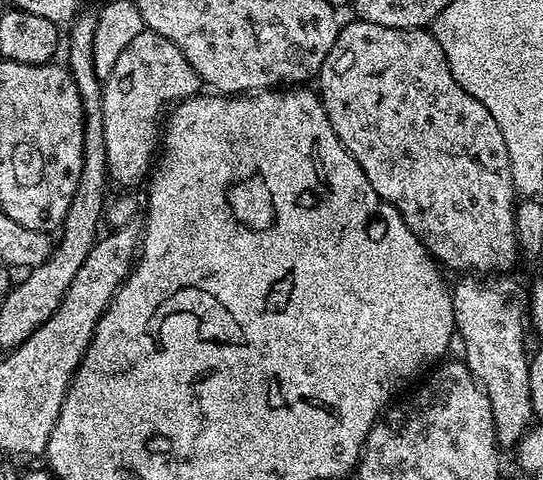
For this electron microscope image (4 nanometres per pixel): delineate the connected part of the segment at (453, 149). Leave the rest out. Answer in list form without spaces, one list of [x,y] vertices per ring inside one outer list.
[[[359,21],[345,22],[340,28],[338,37],[326,53],[326,61],[322,61],[320,74],[318,76],[318,94],[320,100],[324,102],[324,112],[326,117],[330,117],[330,125],[334,133],[342,141],[342,145],[358,161],[362,173],[366,173],[366,181],[374,185],[374,193],[378,193],[381,199],[398,209],[402,221],[422,241],[422,245],[432,258],[436,260],[441,268],[449,267],[452,271],[464,271],[460,273],[508,273],[513,269],[516,263],[516,251],[518,244],[516,242],[516,226],[514,225],[513,200],[508,200],[510,196],[510,183],[507,178],[501,179],[479,179],[476,176],[476,151],[497,151],[501,150],[500,130],[498,125],[494,125],[494,117],[490,117],[490,109],[482,105],[482,101],[474,101],[458,81],[454,81],[454,73],[450,73],[450,65],[446,61],[446,53],[442,45],[432,36],[431,30],[423,27],[411,27],[410,29],[394,29],[386,25],[374,25],[373,23],[361,23]]]

